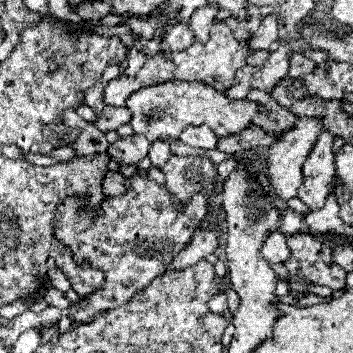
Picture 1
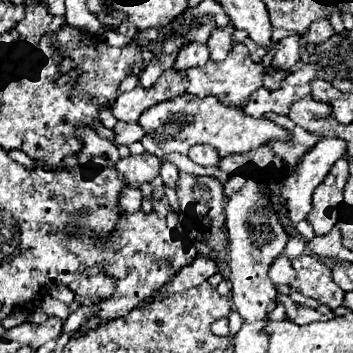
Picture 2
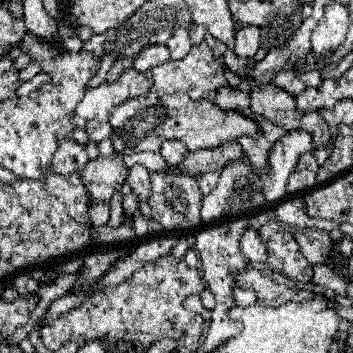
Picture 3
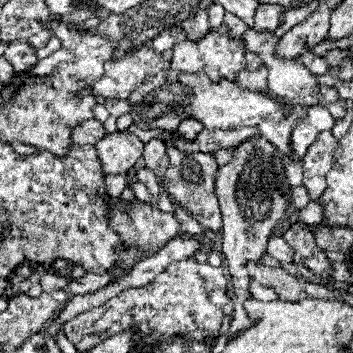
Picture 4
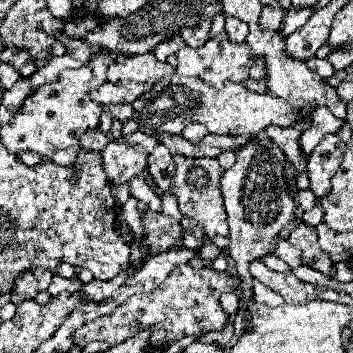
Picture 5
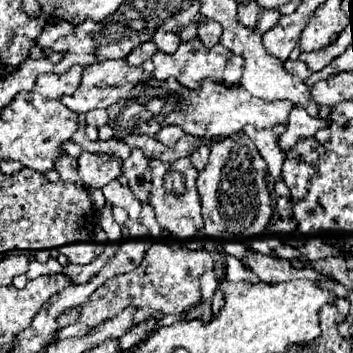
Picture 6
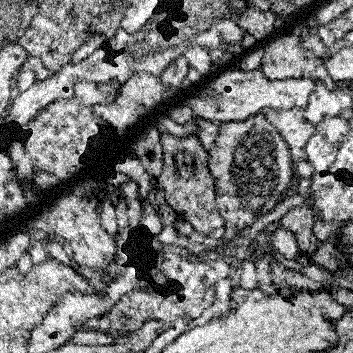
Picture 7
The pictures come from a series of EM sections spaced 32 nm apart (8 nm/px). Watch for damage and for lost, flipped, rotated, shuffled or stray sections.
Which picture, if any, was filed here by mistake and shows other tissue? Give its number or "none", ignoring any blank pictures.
none

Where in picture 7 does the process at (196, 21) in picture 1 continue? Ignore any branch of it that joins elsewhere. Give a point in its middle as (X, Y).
(199, 58)

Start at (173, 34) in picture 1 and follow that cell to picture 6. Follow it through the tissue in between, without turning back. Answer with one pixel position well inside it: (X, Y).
(143, 52)

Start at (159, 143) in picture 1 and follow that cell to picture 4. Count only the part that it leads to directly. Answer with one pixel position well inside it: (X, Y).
(155, 154)

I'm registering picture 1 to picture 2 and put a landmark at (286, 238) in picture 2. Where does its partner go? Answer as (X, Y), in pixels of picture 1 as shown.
(282, 214)

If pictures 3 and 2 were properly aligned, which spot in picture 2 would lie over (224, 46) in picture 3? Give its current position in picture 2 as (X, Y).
(264, 51)

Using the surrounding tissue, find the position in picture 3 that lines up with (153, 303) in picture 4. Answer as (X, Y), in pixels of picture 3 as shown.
(130, 304)

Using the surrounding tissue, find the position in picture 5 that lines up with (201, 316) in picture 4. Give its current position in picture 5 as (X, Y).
(208, 321)

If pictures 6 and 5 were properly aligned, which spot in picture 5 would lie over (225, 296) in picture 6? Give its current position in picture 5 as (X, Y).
(247, 316)

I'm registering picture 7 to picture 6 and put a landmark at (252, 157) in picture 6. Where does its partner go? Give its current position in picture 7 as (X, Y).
(270, 139)

